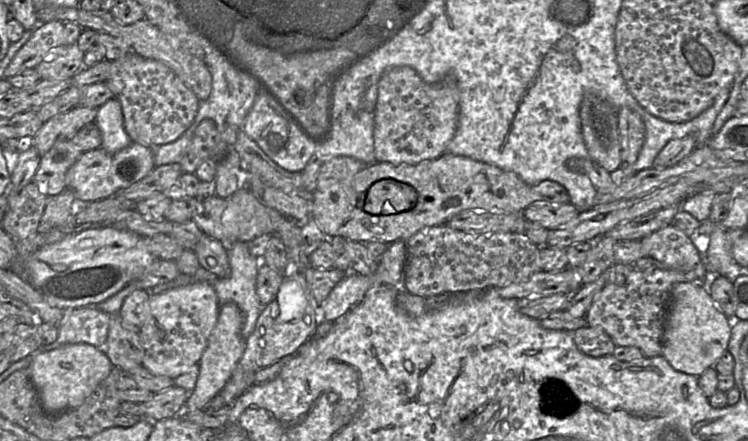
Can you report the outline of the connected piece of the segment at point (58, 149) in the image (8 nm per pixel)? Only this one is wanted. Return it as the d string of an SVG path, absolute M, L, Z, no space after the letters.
M71 140L57 142L40 159L33 182L41 193L47 196L60 194L66 186L66 173L82 154L80 148Z

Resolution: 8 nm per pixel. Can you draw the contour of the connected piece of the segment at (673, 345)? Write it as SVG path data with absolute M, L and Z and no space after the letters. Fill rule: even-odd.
M708 282L677 283L665 315L662 352L668 363L685 374L699 377L725 353L731 337L732 320L715 304L707 290Z

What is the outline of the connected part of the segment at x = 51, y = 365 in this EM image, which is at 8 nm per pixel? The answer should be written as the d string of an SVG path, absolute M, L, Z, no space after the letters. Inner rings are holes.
M87 343L65 344L37 354L28 366L42 409L59 414L79 407L114 368L104 349Z

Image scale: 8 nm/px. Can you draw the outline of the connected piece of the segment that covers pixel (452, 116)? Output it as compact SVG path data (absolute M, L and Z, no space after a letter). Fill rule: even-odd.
M408 66L386 71L378 84L374 125L376 162L413 165L440 157L453 138L459 115L459 93L454 82L431 84Z

